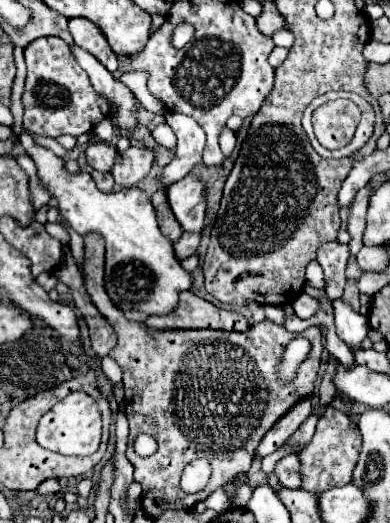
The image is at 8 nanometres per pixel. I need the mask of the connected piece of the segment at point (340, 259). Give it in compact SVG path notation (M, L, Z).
M330 242L330 244L324 244L320 246L318 250L318 262L320 266L324 268L324 278L326 278L326 294L330 298L340 298L342 296L342 290L344 290L344 284L346 284L346 276L344 276L344 270L346 270L346 262L350 258L350 252L348 252L348 246L340 244L340 242Z

